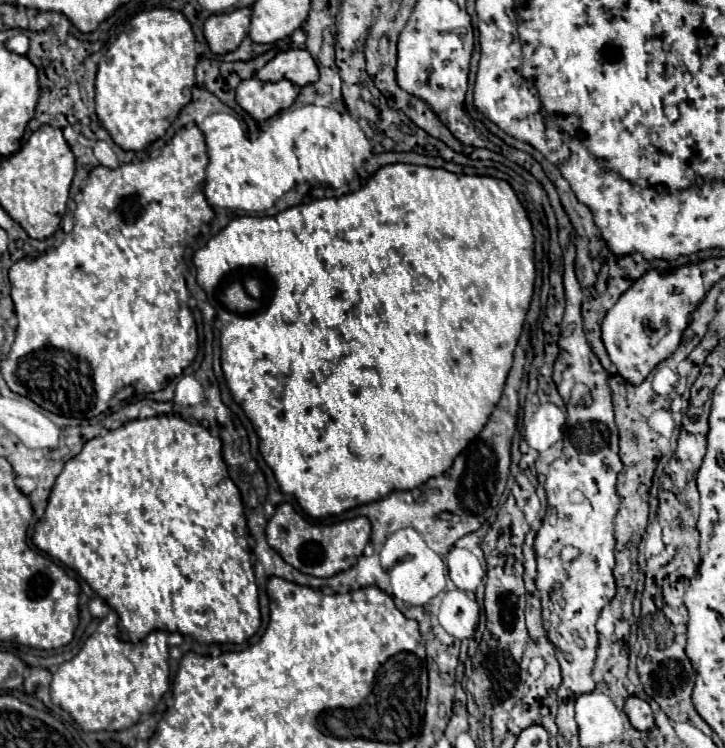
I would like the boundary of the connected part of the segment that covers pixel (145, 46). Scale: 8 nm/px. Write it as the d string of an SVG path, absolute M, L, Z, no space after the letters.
M152 9L138 13L112 47L104 53L98 63L96 73L96 115L102 127L110 133L112 141L124 151L142 151L156 139L160 139L166 129L176 121L180 109L190 101L190 89L194 87L194 67L198 55L194 49L194 33L190 23L180 11L172 9Z

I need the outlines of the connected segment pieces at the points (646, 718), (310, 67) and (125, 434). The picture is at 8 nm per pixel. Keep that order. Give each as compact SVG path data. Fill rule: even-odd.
M628 697L626 705L624 705L624 713L630 719L632 727L638 731L648 731L650 727L654 727L654 717L652 717L650 705L638 697Z
M290 49L290 51L278 53L272 61L268 61L256 73L256 77L262 81L268 81L268 83L288 79L294 85L304 87L304 85L318 81L318 69L306 49Z
M156 415L156 417L148 417L148 419L134 419L134 421L128 421L128 423L124 423L122 427L118 427L118 429L114 429L114 431L108 431L106 435L100 435L100 437L94 437L94 439L90 439L90 441L86 441L84 443L84 447L82 447L82 451L76 455L76 457L72 457L70 461L66 461L66 465L64 465L64 469L62 469L62 473L56 477L56 483L54 483L54 487L52 487L52 491L50 491L50 497L48 497L48 505L46 505L46 511L44 511L44 517L38 521L34 526L34 535L32 535L32 543L40 549L40 551L44 551L44 553L48 553L50 557L54 557L54 559L58 559L58 561L62 561L66 567L70 567L70 569L74 569L90 587L92 587L92 591L96 593L96 595L100 595L116 613L118 613L118 619L120 619L120 639L124 639L124 641L130 641L130 643L138 643L138 641L142 641L146 635L150 635L152 631L166 631L166 633L174 633L174 631L180 631L182 635L190 635L192 639L196 639L198 643L244 643L246 639L250 639L258 629L260 629L260 609L258 609L258 589L256 589L256 583L254 583L254 569L252 567L251 562L251 549L246 543L246 519L244 519L244 515L242 515L242 499L240 499L240 491L238 491L238 487L230 481L230 477L228 477L228 471L226 471L226 463L222 461L222 453L220 453L220 449L222 449L222 441L218 439L218 437L214 437L214 435L210 435L210 431L208 429L204 429L202 425L192 425L192 423L188 423L188 421L184 421L184 419L180 419L180 417L176 417L176 415Z

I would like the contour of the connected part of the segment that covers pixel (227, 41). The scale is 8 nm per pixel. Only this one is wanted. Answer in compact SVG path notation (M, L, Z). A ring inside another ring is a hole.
M234 9L230 13L212 15L204 23L204 37L212 53L224 55L242 43L250 29L250 9Z

